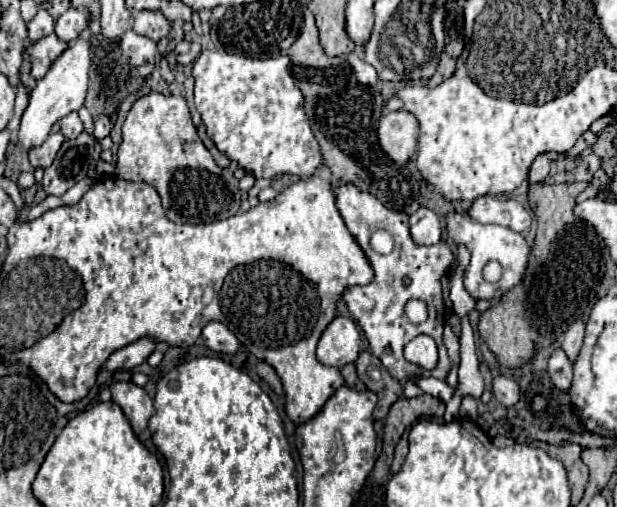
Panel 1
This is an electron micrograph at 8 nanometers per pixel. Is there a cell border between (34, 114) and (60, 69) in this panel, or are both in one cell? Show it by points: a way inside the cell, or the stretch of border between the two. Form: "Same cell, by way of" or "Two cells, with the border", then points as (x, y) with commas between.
Same cell, by way of (46, 101)

